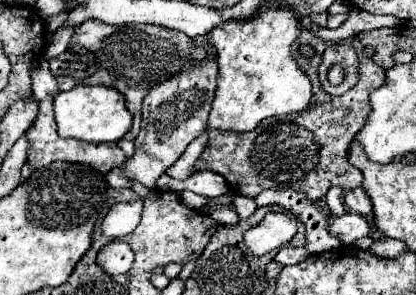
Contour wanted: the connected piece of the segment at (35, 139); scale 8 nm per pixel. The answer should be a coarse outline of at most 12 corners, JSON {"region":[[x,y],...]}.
{"region":[[52,96],[40,102],[28,164],[62,160],[100,174],[126,160],[116,144],[64,140],[56,132]]}

